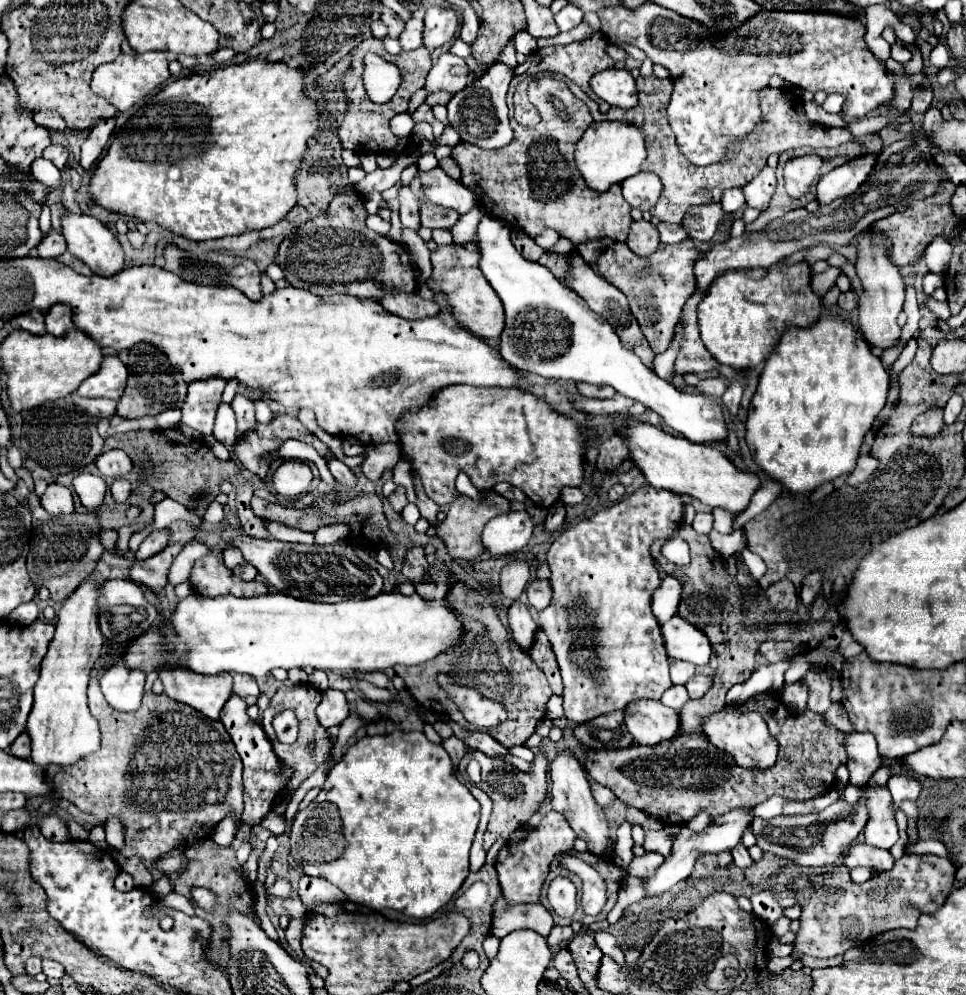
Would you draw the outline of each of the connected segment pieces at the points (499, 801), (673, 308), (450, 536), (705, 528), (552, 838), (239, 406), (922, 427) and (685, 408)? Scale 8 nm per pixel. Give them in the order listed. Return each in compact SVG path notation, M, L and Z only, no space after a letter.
M471 752L465 754L465 758L459 764L459 772L463 776L467 776L465 766L469 760L477 760L481 764L481 772L483 772L483 780L479 784L479 788L493 800L493 812L487 824L487 832L483 834L483 850L487 852L495 840L509 840L509 836L519 828L521 822L527 822L541 806L541 802L547 798L547 760L545 756L535 756L535 760L531 762L531 772L525 774L519 768L511 766L509 762L503 760L491 760L487 758L483 752Z
M683 238L677 244L659 244L659 250L649 258L641 258L633 254L623 242L611 244L597 258L597 266L603 278L609 280L627 296L629 308L637 318L639 328L645 334L655 354L665 352L665 324L667 324L665 320L673 320L673 324L669 322L669 326L675 328L683 304L695 292L693 266L695 266L695 260L699 260L699 256L703 256L703 252L697 250L693 240Z
M415 484L415 492L417 492L417 508L421 510L421 516L425 520L429 520L431 524L437 522L437 512L445 512L445 520L441 522L439 526L439 538L445 542L447 546L447 552L453 560L475 560L477 556L483 554L483 544L479 542L481 538L481 530L483 526L497 514L505 514L511 510L511 502L503 496L499 496L497 492L493 492L491 488L489 490L481 490L483 494L483 500L471 500L469 496L463 496L459 494L451 504L447 506L439 506L435 504L431 498L425 496L423 488L419 488L419 484Z
M699 512L693 520L693 528L699 534L709 534L711 528L713 528L713 514L711 512Z
M549 812L547 816L541 818L537 828L527 832L527 836L521 842L507 842L501 848L501 852L497 854L499 858L495 862L505 900L509 904L539 902L539 892L549 874L549 864L553 862L553 858L557 854L569 852L573 848L575 838L577 836L575 836L573 828L567 824L567 820L563 820L563 816L559 816L559 812Z
M235 396L235 400L231 402L231 408L237 416L237 428L239 428L239 438L245 434L245 430L255 428L257 420L255 420L255 406L251 400L247 400L245 396Z
M933 408L933 410L919 414L911 426L913 434L929 436L929 438L937 436L941 428L943 428L943 410L941 408Z
M485 214L477 226L477 248L481 252L479 268L501 298L505 306L505 328L501 332L501 342L499 342L499 354L505 362L509 362L515 370L521 372L535 372L543 378L561 378L561 380L573 380L573 382L589 382L589 384L609 384L613 386L619 394L633 398L647 408L655 410L667 426L671 426L675 432L679 432L683 438L695 442L695 444L715 444L715 442L725 442L729 428L723 418L721 406L703 394L685 394L679 392L673 384L667 380L661 380L651 368L647 368L635 352L625 350L619 342L619 336L611 328L609 322L605 322L599 314L591 312L587 308L587 302L581 300L575 292L565 288L545 266L537 262L525 260L513 246L511 242L511 230L509 226L491 216Z

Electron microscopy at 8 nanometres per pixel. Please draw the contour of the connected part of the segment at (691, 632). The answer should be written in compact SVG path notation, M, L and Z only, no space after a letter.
M675 614L669 622L665 622L661 626L661 632L665 638L667 654L671 658L685 660L695 666L709 666L711 646L707 636L687 620L679 618L679 614Z

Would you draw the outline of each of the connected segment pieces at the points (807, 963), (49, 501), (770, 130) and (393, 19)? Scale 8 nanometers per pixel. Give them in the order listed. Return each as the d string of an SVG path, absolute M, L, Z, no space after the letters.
M804 956L801 958L801 962L804 967L810 969L834 967L842 964L842 956L836 956L835 958L820 959L810 956Z
M49 484L45 494L41 496L41 506L49 512L49 514L71 514L73 512L73 492L69 488L65 488L63 484Z
M765 86L763 90L759 90L759 100L761 100L763 116L761 116L759 124L755 126L755 132L751 132L751 136L747 136L747 140L739 140L739 144L735 144L735 162L739 166L745 166L745 178L747 180L757 176L757 172L765 168L769 154L773 154L773 152L781 154L781 152L791 150L791 148L833 148L855 140L861 144L863 154L875 154L877 156L883 150L883 140L879 134L867 134L867 136L855 138L851 132L844 128L825 128L819 124L813 124L801 108L803 100L789 94L785 88Z
M381 6L381 10L379 10L379 20L387 26L387 30L389 30L389 36L391 38L397 38L401 32L403 32L403 26L405 26L405 22L393 12L393 10L389 10L389 8L385 8L385 6Z

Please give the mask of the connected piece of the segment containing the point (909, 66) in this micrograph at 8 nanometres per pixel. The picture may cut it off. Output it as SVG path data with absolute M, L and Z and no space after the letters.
M916 47L916 51L914 51L911 60L905 63L905 70L910 76L913 76L922 72L923 69L924 60L920 50Z

